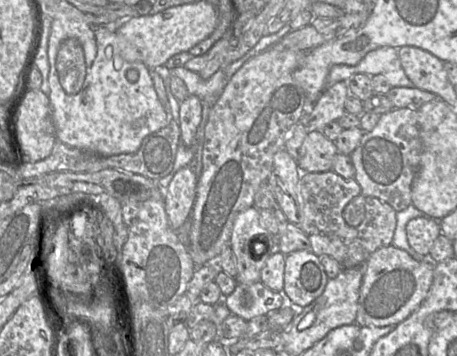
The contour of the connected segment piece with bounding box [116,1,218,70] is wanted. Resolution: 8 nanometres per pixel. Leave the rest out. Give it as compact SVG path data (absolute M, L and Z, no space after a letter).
M198 1L173 6L154 15L132 17L124 21L116 32L139 50L142 61L150 70L163 70L163 66L172 56L188 52L208 38L217 24L217 8L207 1Z

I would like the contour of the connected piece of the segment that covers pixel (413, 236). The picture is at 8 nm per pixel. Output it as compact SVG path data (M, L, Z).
M431 217L413 218L406 225L406 236L413 250L428 256L437 237L441 234L439 222Z

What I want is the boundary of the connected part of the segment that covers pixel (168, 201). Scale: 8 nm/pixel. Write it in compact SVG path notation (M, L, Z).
M189 167L181 168L164 189L164 204L169 224L173 230L180 228L192 214L198 179Z

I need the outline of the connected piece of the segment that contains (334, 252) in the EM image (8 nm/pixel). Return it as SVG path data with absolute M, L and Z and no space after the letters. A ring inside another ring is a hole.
M333 170L325 172L304 172L299 179L300 221L299 227L307 235L311 251L317 256L329 255L335 259L343 269L359 267L369 256L381 247L392 245L396 228L396 211L386 202L376 197L365 196L365 214L362 222L352 227L348 225L343 212L345 206L356 196L362 195L361 188L354 178L345 179Z

